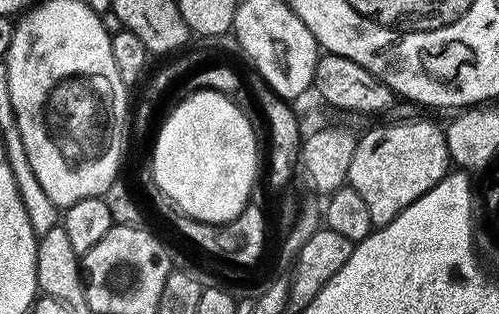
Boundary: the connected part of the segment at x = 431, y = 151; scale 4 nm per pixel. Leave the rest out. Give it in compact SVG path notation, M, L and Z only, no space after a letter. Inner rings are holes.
M418 118L393 121L387 127L374 127L358 135L356 153L352 153L348 186L356 189L364 205L368 205L368 214L375 228L385 227L405 207L432 190L451 170L445 130Z

